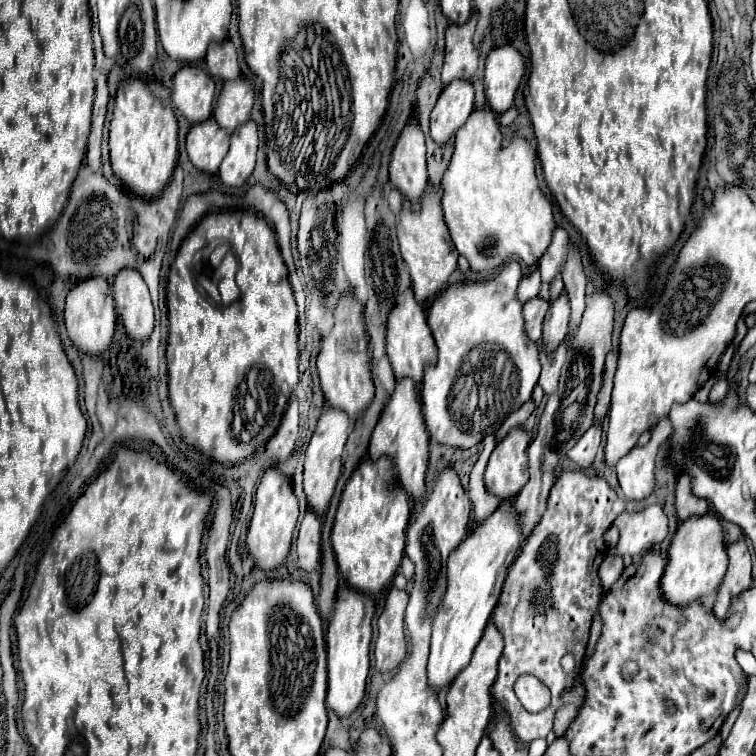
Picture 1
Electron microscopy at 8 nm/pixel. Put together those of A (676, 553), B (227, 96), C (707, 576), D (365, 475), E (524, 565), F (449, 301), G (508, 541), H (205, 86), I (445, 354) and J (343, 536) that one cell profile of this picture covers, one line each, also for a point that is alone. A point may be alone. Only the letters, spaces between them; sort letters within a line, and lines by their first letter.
A C
B
D J
E
F I
G
H

